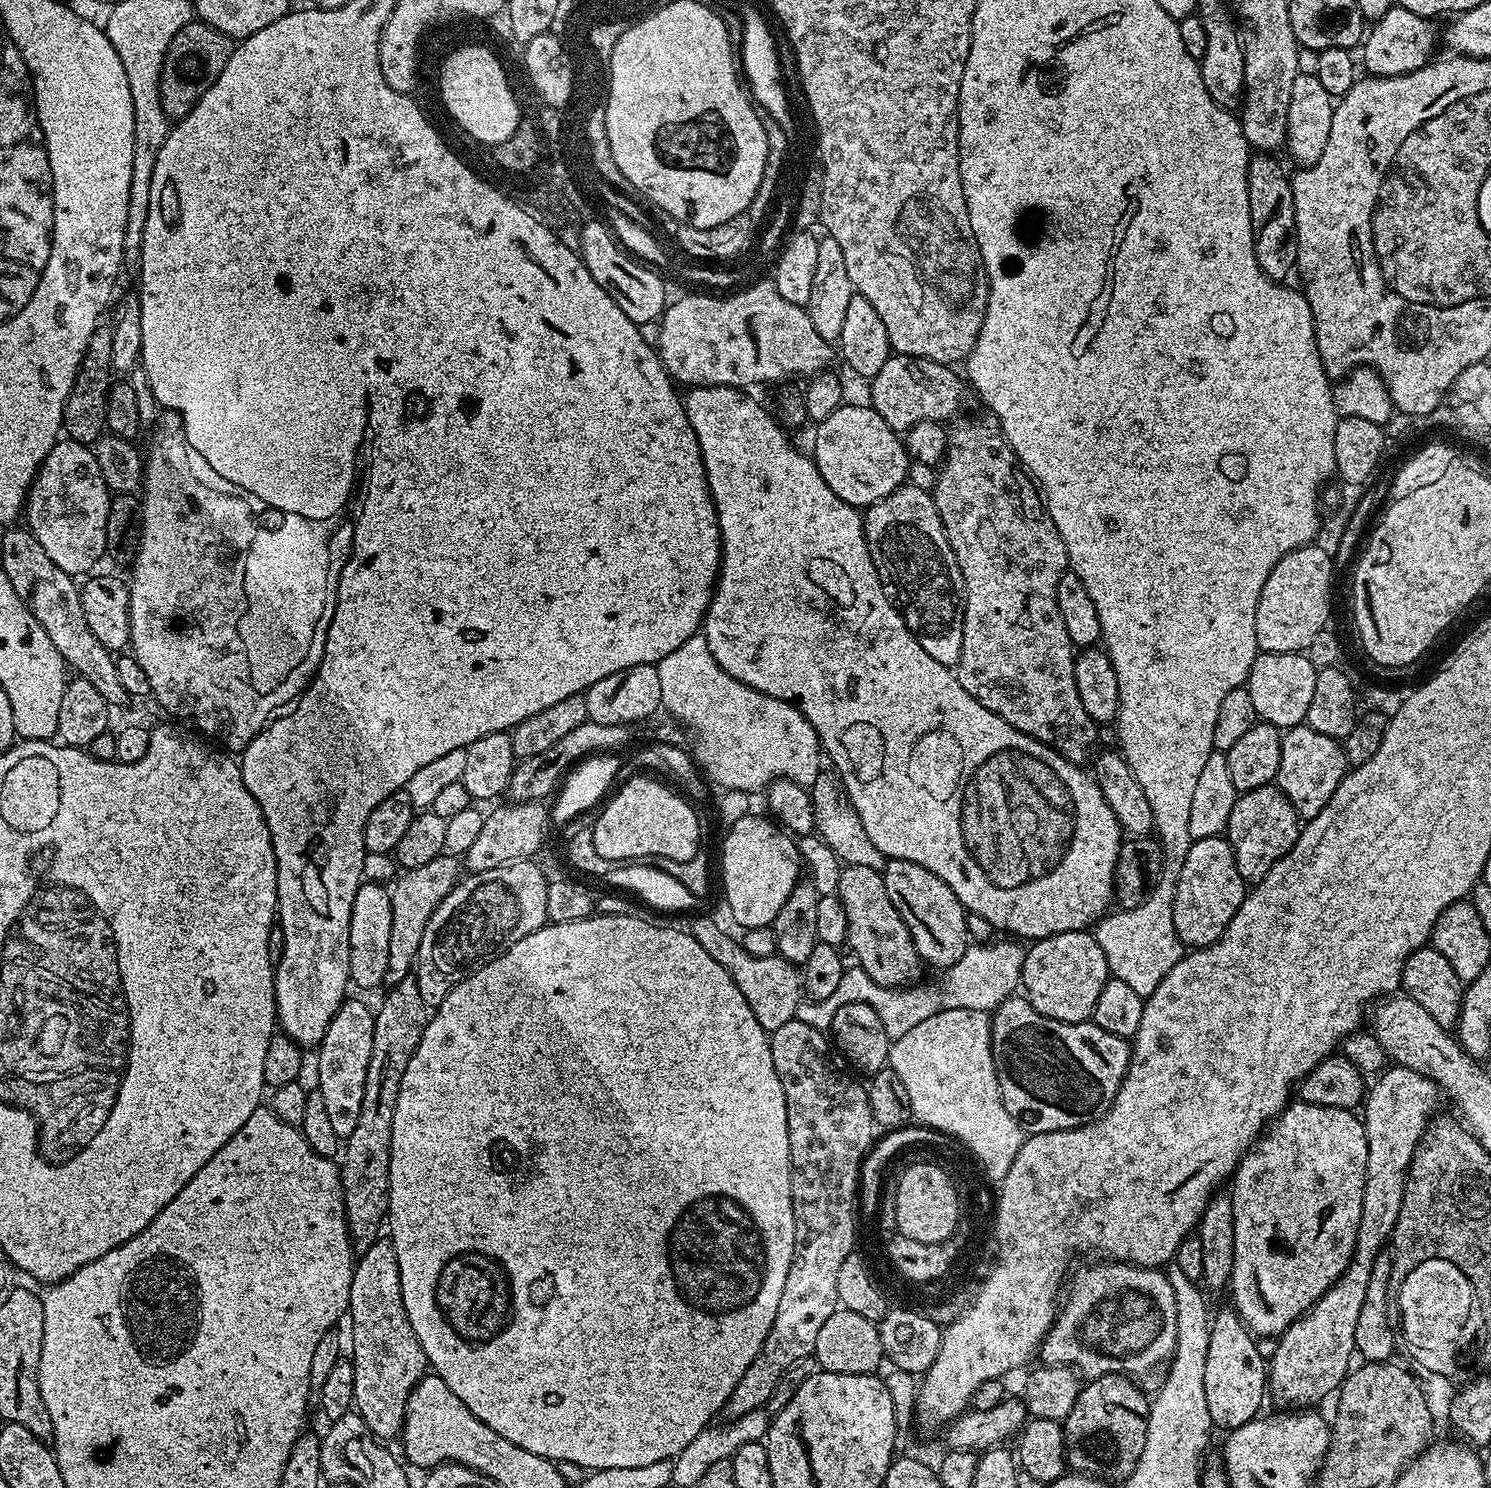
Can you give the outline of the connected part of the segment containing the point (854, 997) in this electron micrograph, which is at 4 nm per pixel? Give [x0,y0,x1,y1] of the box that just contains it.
[795,940,1024,1040]

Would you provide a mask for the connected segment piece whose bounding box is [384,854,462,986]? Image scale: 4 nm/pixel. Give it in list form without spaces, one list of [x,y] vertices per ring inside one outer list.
[[[445,854],[426,862],[423,866],[407,869],[403,875],[390,888],[392,894],[390,966],[384,979],[384,984],[388,986],[402,982],[402,978],[406,978],[413,971],[418,946],[422,946],[422,934],[426,934],[426,922],[430,922],[434,910],[438,910],[440,903],[452,893],[461,879],[462,864],[457,857]]]

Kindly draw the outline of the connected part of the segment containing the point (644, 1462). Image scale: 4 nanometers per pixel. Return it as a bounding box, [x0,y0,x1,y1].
[386,914,796,1470]

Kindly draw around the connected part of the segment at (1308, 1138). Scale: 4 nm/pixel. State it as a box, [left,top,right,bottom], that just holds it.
[1230,1102,1367,1338]

